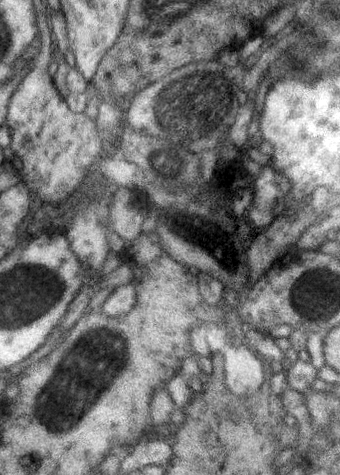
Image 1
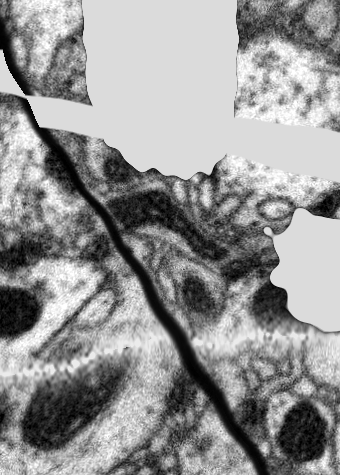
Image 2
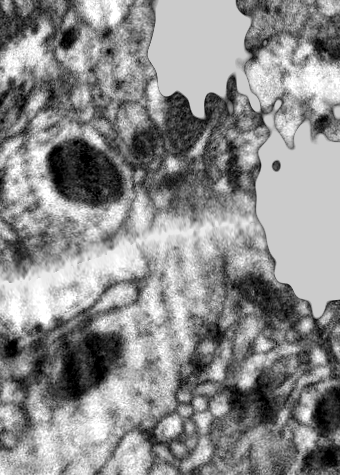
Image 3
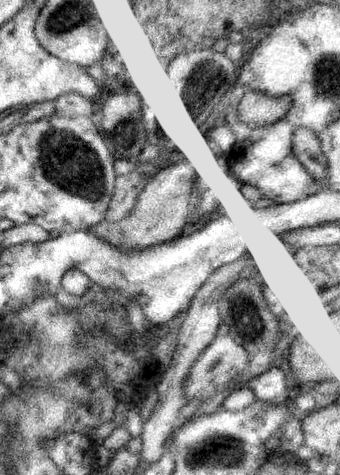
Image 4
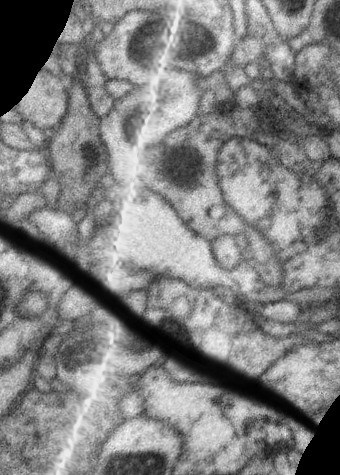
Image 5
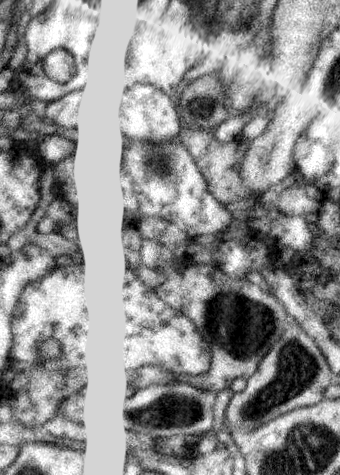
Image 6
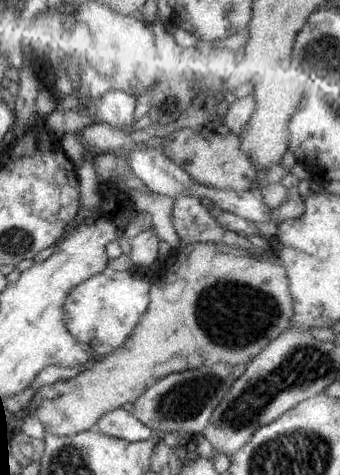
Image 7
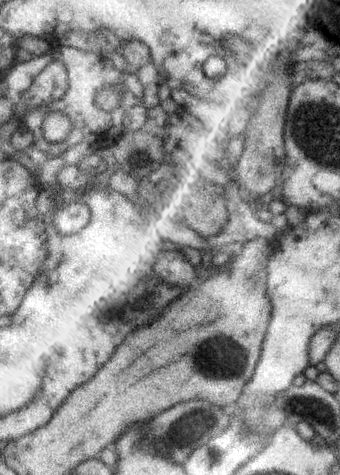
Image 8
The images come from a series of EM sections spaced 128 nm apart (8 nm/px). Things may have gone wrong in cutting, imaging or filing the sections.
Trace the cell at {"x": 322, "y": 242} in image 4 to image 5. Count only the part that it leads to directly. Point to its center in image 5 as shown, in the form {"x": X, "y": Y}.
{"x": 58, "y": 225}

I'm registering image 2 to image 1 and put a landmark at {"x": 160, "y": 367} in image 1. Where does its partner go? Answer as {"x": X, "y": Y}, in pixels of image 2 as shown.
{"x": 165, "y": 367}

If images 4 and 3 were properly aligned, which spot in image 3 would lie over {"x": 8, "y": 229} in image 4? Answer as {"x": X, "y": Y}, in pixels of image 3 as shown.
{"x": 22, "y": 255}

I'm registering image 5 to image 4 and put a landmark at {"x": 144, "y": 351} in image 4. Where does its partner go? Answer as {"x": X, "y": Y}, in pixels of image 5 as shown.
{"x": 193, "y": 155}

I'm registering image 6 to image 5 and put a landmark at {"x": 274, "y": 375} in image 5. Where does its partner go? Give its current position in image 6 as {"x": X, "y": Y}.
{"x": 20, "y": 188}

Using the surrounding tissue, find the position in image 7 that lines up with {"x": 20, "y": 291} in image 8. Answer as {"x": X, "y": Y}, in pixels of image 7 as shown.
{"x": 53, "y": 238}

